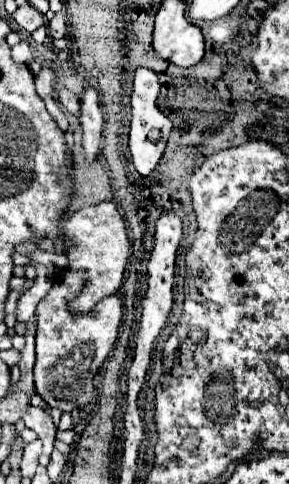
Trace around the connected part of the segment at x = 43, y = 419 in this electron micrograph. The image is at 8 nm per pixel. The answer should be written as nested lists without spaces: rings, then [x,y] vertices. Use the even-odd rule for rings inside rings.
[[[31,406],[25,414],[23,414],[23,422],[27,428],[35,430],[39,440],[43,442],[43,452],[39,456],[39,464],[47,466],[51,452],[53,452],[53,442],[55,442],[55,424],[53,424],[53,416],[51,416],[51,408],[49,406]]]

